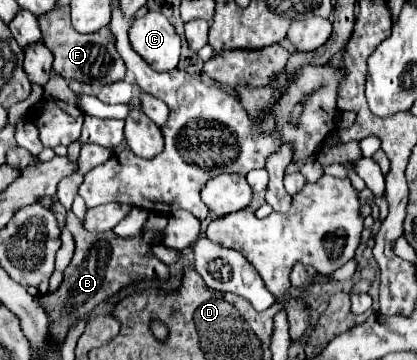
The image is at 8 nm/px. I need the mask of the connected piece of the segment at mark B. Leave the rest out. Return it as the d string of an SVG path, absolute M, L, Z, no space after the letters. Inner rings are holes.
M73 212L67 214L67 228L75 236L75 256L63 272L65 278L61 286L51 296L41 298L45 310L49 310L49 332L55 344L63 344L67 330L75 326L79 318L89 316L99 302L107 300L123 286L143 278L169 278L167 266L153 256L151 246L147 242L143 246L143 238L119 238L111 230L87 232L85 228L79 228L79 218Z

